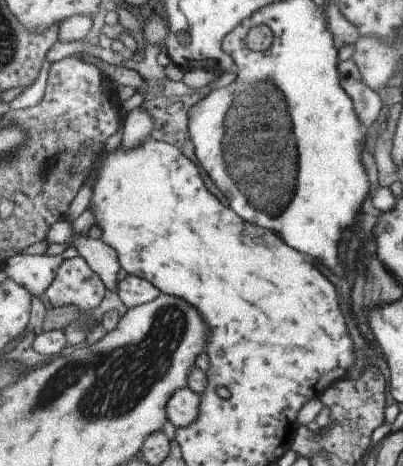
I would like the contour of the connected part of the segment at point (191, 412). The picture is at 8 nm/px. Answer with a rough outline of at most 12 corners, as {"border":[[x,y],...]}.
{"border":[[178,389],[167,404],[175,428],[189,428],[200,416],[201,397]]}

